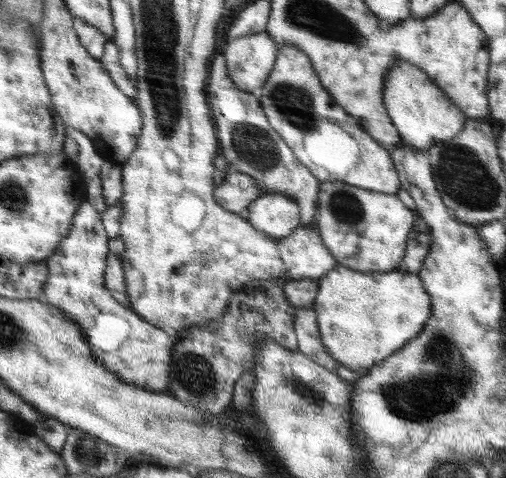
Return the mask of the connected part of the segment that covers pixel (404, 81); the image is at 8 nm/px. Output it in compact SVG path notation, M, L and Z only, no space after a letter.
M396 62L384 78L384 107L392 125L398 129L401 142L420 150L428 150L438 141L449 141L464 130L467 116L456 108L450 97L441 91L428 75L416 66Z

